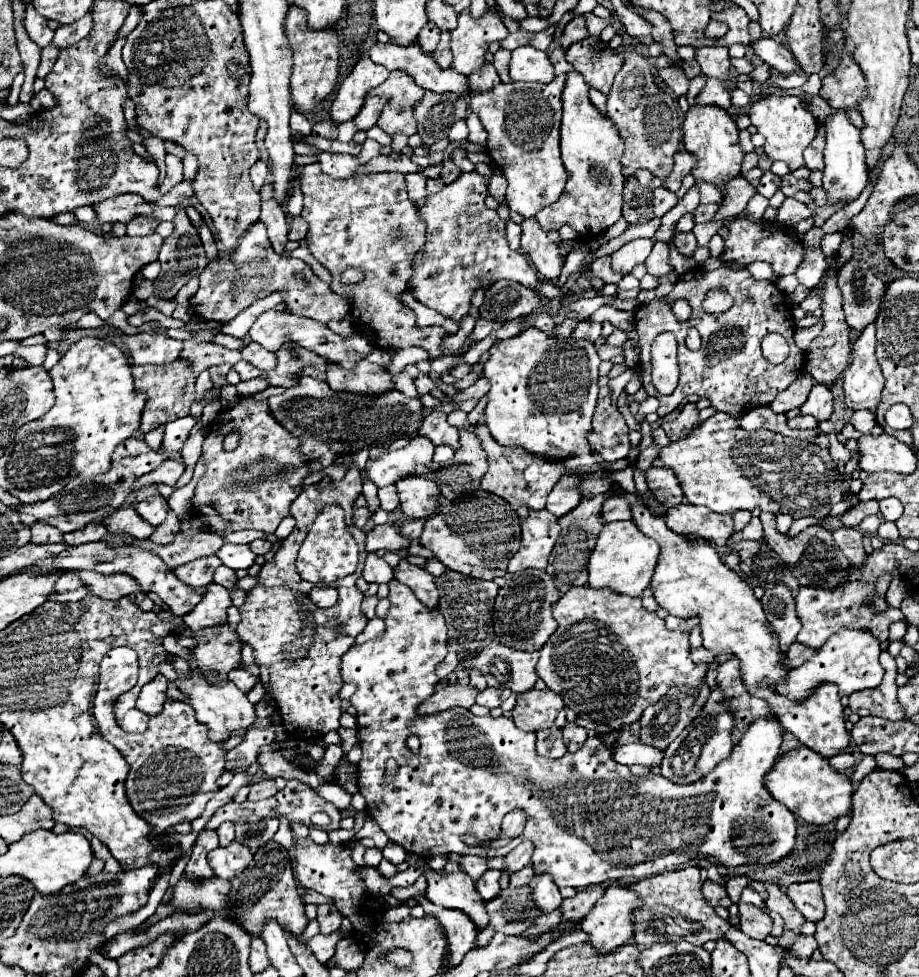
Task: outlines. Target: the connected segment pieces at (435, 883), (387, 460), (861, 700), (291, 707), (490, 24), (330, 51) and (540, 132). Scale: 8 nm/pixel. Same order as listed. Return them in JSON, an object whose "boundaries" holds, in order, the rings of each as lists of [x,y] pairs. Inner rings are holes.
{"boundaries":[[[[409,854],[407,856],[409,866],[419,864],[423,868],[423,876],[427,878],[427,900],[443,906],[443,908],[455,908],[465,912],[477,928],[487,926],[489,924],[489,916],[485,914],[485,900],[477,894],[475,890],[475,882],[469,878],[469,874],[463,874],[463,870],[459,872],[451,872],[451,874],[441,874],[429,868],[429,860],[417,856],[417,854]]],[[[413,436],[407,446],[381,454],[377,460],[367,462],[365,476],[373,480],[379,488],[397,482],[403,474],[409,474],[417,468],[429,468],[433,462],[435,444],[425,436]]],[[[881,652],[881,666],[885,668],[883,682],[875,690],[859,690],[849,696],[849,708],[859,716],[879,716],[889,720],[901,720],[901,708],[897,702],[897,666],[889,652]]],[[[357,468],[347,470],[345,478],[337,484],[337,486],[329,486],[323,492],[317,492],[315,486],[307,486],[301,490],[301,494],[297,496],[297,500],[293,500],[289,512],[291,516],[297,520],[293,532],[281,542],[279,550],[275,552],[273,560],[265,562],[261,566],[261,572],[257,576],[257,586],[253,590],[247,592],[243,606],[239,608],[241,612],[241,620],[237,624],[237,634],[239,638],[249,644],[253,648],[253,656],[257,660],[259,666],[265,668],[273,668],[271,678],[269,678],[269,696],[273,698],[277,712],[283,716],[283,728],[287,730],[289,738],[293,740],[311,740],[311,738],[321,738],[323,734],[327,734],[329,730],[337,730],[339,728],[339,718],[341,718],[341,698],[339,698],[339,690],[343,686],[343,678],[341,678],[341,656],[355,644],[355,636],[365,628],[368,619],[361,612],[359,604],[363,600],[363,594],[357,590],[355,582],[361,577],[364,568],[365,558],[367,556],[365,548],[365,533],[353,524],[353,514],[355,512],[355,500],[361,494],[361,474]],[[329,504],[339,504],[345,511],[345,522],[349,526],[350,532],[353,534],[359,549],[359,563],[354,574],[349,574],[344,578],[333,582],[331,586],[339,590],[339,602],[337,606],[331,608],[331,626],[329,628],[329,610],[323,610],[319,606],[313,606],[309,602],[309,590],[315,588],[315,584],[305,582],[299,578],[297,570],[295,570],[295,560],[297,560],[297,552],[299,546],[303,544],[305,536],[309,534],[309,528],[313,524],[313,520],[317,518],[317,514],[329,506]],[[340,626],[344,627],[343,631],[338,630]]],[[[487,8],[481,18],[473,18],[469,10],[463,10],[457,28],[451,32],[451,68],[465,76],[483,68],[489,44],[503,40],[507,34],[509,30],[503,24],[501,14],[497,14],[497,8]]],[[[289,6],[285,20],[285,34],[293,50],[293,74],[291,74],[291,96],[293,104],[301,112],[311,112],[323,98],[331,94],[337,84],[339,68],[339,34],[335,28],[311,30],[307,24],[307,12],[299,6]]],[[[559,74],[549,84],[509,82],[495,86],[491,92],[473,94],[471,108],[489,134],[487,154],[509,182],[507,204],[523,218],[531,218],[541,208],[553,204],[565,188],[567,170],[559,152],[563,84],[565,74]]]]}

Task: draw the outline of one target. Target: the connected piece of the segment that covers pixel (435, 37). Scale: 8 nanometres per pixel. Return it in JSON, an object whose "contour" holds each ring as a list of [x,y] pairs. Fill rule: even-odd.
{"contour":[[[427,22],[427,26],[419,34],[419,46],[423,52],[433,52],[439,42],[439,28],[433,22]]]}

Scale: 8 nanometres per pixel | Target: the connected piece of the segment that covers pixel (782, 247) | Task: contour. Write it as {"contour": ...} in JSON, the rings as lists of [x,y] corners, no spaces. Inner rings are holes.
{"contour":[[[727,218],[724,226],[729,228],[729,238],[725,240],[725,250],[719,256],[725,262],[737,262],[741,266],[747,266],[755,260],[765,260],[773,266],[775,276],[771,282],[775,282],[781,276],[793,274],[801,262],[801,240],[795,236],[793,228],[783,228],[779,222],[749,222],[745,218]]]}

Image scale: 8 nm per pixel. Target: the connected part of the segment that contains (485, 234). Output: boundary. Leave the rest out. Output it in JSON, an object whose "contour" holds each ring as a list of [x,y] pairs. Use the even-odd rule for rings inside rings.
{"contour":[[[477,170],[463,172],[455,182],[445,184],[441,192],[429,194],[425,204],[417,208],[417,214],[427,224],[427,240],[419,254],[413,258],[413,276],[409,278],[409,292],[425,306],[437,310],[439,314],[451,318],[455,324],[467,316],[471,308],[471,296],[479,288],[489,288],[499,280],[515,280],[525,286],[533,286],[537,292],[543,291],[548,299],[561,298],[561,302],[577,314],[577,318],[589,318],[601,304],[611,302],[619,310],[635,312],[637,300],[619,300],[617,296],[595,296],[595,298],[577,298],[575,302],[565,302],[565,294],[559,286],[549,282],[538,282],[536,270],[533,270],[525,256],[517,250],[511,250],[505,240],[505,222],[497,216],[495,210],[485,206],[487,184]]]}

